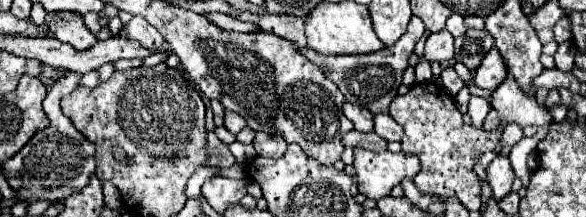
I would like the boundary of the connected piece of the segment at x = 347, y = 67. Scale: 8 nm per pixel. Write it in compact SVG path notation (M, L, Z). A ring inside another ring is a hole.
M412 17L406 33L398 39L398 43L394 43L388 49L380 49L376 53L366 53L366 55L320 55L310 47L298 47L296 43L292 43L292 47L296 51L300 51L306 59L310 59L314 65L318 65L322 69L322 73L332 83L336 83L336 87L344 93L348 103L366 107L370 113L376 115L376 113L388 113L390 101L398 95L402 75L408 67L408 57L412 55L414 45L424 35L424 31L426 29L424 29L424 23L420 21L420 17Z

